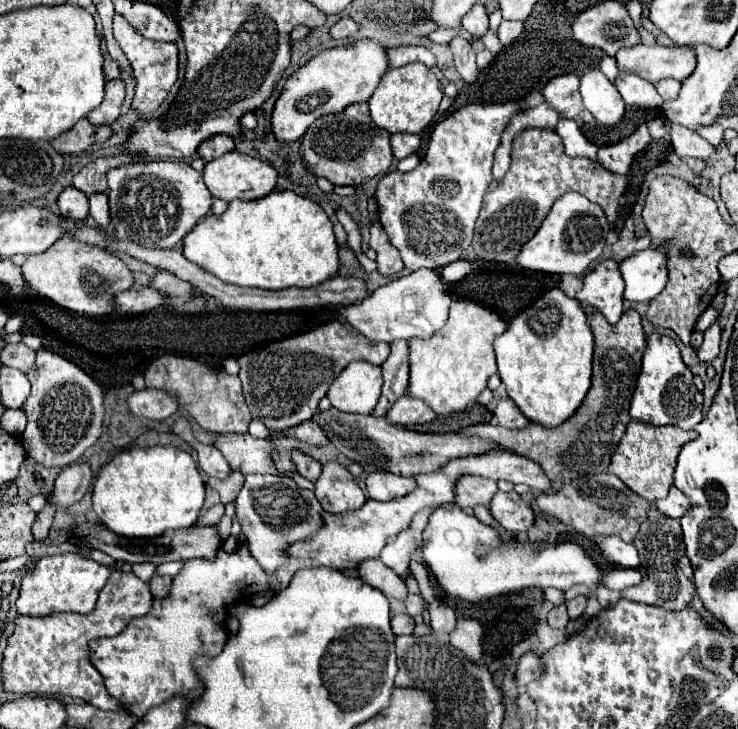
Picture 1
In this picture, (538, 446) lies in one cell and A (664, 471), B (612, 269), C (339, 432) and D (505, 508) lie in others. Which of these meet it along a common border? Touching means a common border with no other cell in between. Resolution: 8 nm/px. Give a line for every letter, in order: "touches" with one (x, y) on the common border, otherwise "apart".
A: touches (617, 445)
B: touches (607, 319)
C: touches (474, 437)
D: apart

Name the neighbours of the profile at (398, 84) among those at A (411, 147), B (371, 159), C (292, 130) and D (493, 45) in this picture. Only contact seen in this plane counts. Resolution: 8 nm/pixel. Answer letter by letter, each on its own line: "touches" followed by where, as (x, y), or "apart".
A: touches (407, 132)
B: touches (374, 122)
C: touches (377, 85)
D: apart

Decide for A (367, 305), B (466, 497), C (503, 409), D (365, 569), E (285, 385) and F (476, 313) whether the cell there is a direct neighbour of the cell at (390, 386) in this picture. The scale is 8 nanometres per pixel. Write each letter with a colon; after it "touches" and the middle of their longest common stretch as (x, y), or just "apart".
A: touches (399, 339)
B: apart
C: apart
D: apart
E: touches (387, 355)
F: touches (408, 367)

